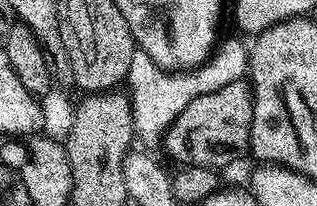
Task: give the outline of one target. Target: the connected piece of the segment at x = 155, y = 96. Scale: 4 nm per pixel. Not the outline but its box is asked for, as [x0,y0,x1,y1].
[124,39,249,143]

